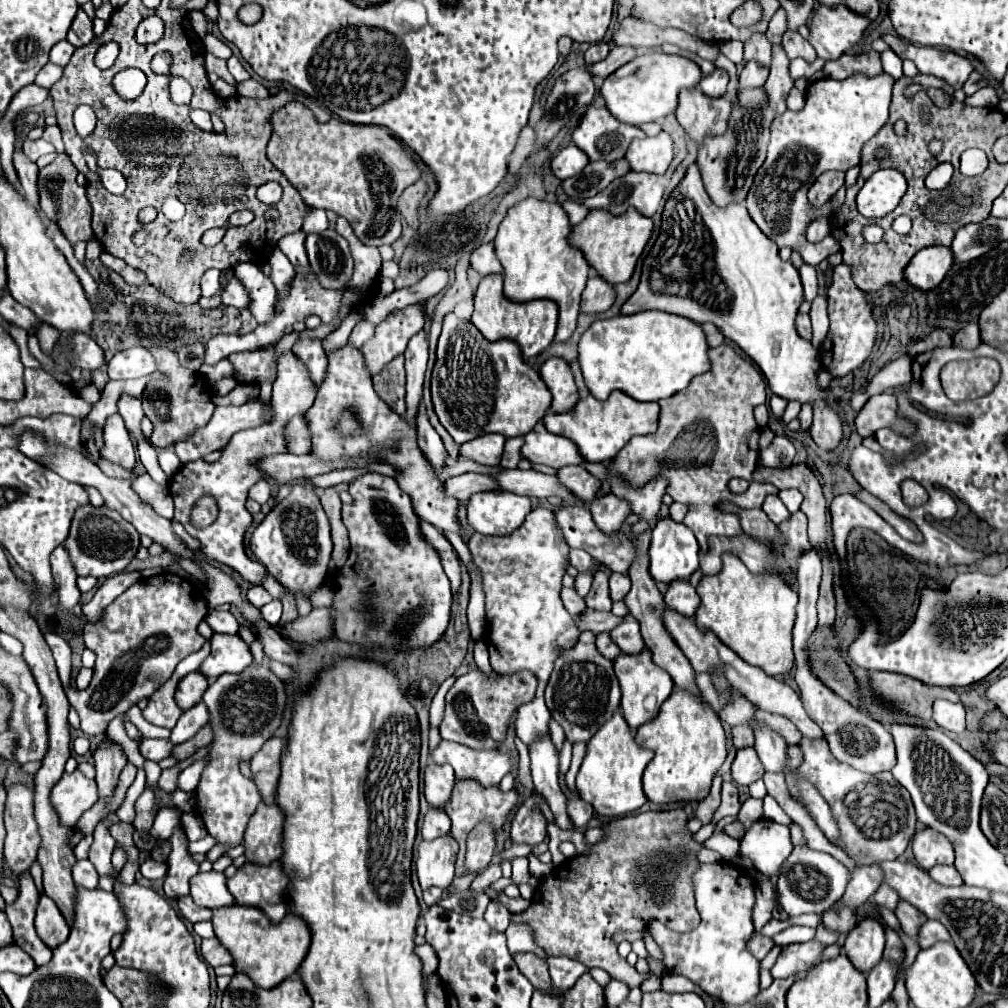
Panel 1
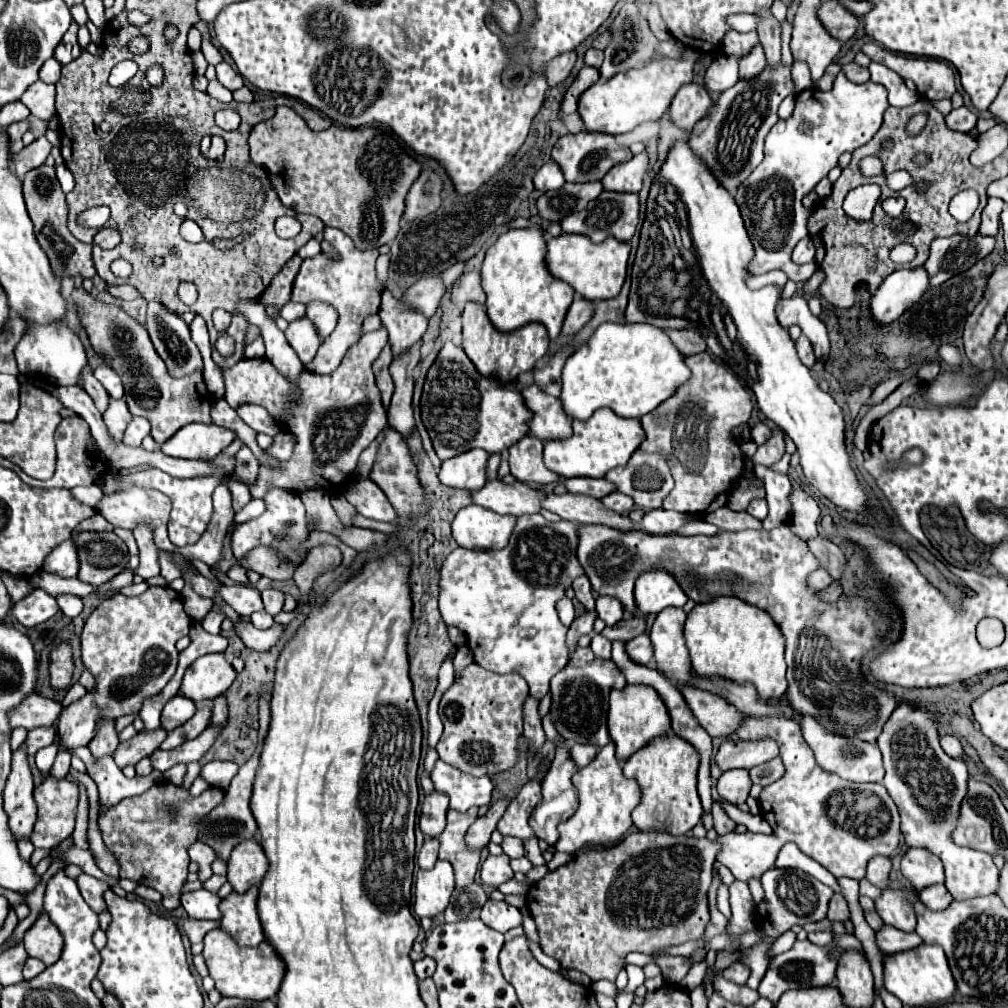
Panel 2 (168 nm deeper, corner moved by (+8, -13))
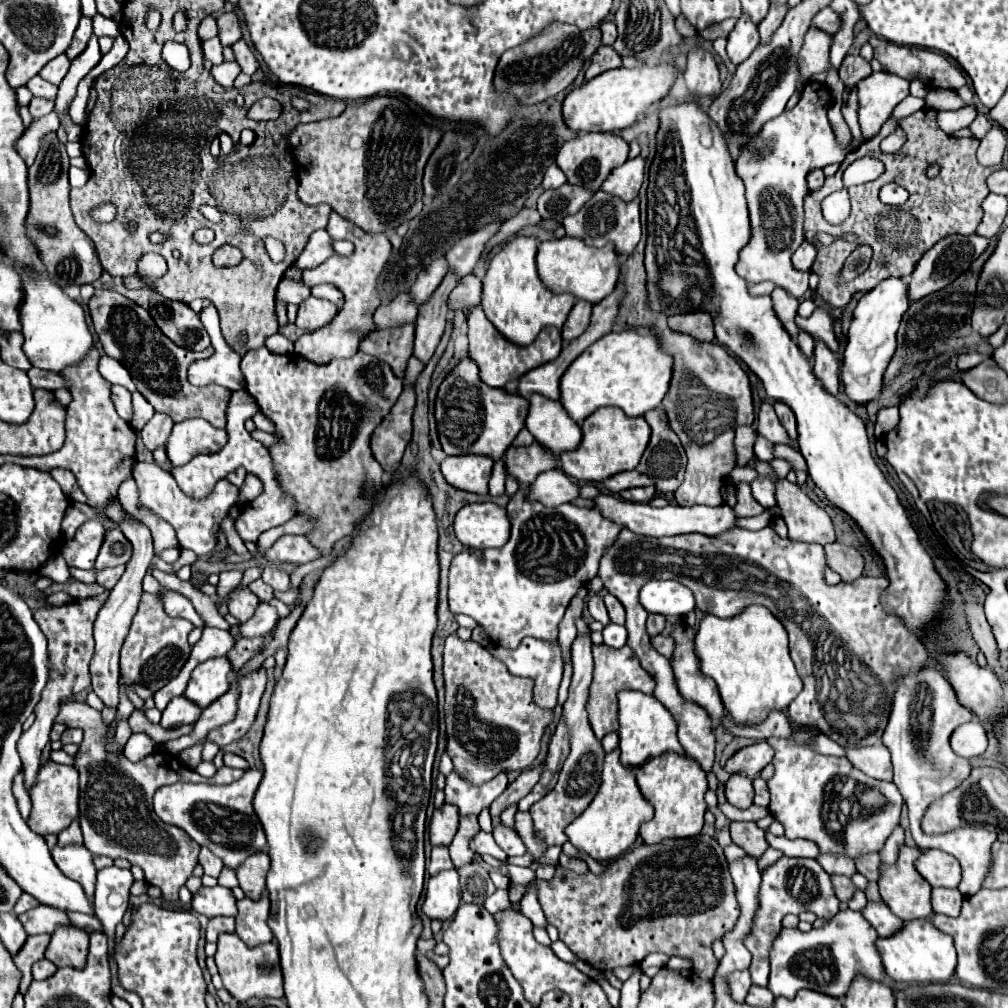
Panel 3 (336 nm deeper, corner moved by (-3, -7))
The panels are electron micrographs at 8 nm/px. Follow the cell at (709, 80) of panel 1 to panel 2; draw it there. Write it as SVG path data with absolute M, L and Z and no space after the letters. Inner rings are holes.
M733 56L715 58L705 74L705 88L709 92L717 92L717 94L731 88L739 80L737 64L739 64L739 60Z

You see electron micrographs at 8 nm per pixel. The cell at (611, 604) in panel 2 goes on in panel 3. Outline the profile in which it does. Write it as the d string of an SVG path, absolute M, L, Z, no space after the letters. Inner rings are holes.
M604 594L604 604L606 604L610 620L614 624L624 624L624 606L612 594Z

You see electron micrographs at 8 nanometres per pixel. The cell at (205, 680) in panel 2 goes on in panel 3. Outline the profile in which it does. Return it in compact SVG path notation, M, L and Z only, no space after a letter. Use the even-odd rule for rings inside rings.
M226 656L202 662L192 672L192 678L188 682L184 696L190 702L198 704L200 708L206 708L208 704L212 704L216 698L220 698L228 690L230 670L232 670L232 666Z

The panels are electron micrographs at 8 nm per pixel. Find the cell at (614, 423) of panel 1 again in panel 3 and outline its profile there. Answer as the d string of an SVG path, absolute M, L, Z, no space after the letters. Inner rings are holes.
M598 408L592 416L588 416L588 420L582 422L582 442L576 450L572 452L564 452L560 456L562 462L562 470L582 482L604 482L608 476L614 476L618 472L624 470L634 470L636 464L640 462L646 446L650 440L650 426L642 416L630 418L624 416L624 412L620 412L620 408Z

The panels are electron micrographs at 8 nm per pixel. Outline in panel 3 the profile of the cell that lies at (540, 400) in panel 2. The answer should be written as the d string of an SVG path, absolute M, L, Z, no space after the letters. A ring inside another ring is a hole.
M532 394L528 402L530 414L526 418L526 428L542 448L554 456L560 456L562 452L570 452L580 444L582 430L570 416L566 416L560 402L546 400L540 394Z

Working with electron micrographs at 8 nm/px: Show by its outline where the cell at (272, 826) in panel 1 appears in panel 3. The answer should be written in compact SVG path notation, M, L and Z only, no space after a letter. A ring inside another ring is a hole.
M264 852L248 856L246 862L236 870L240 888L250 900L260 900L260 894L266 888L268 870L270 870L270 858Z

